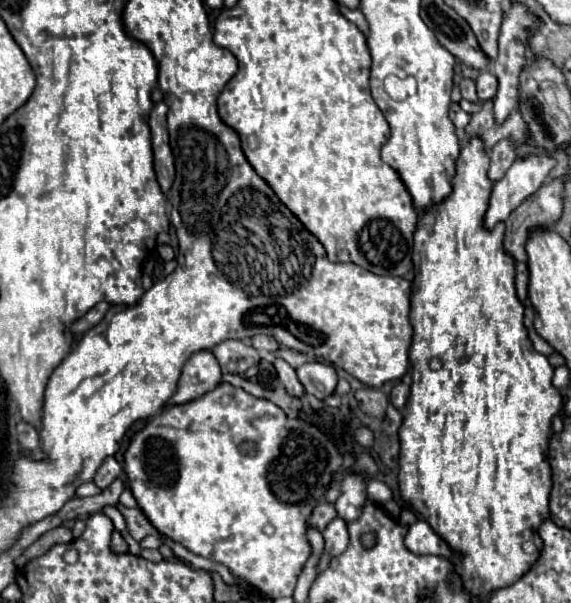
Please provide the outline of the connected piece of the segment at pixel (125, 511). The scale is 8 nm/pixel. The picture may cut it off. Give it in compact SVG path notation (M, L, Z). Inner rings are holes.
M117 504L117 508L123 514L123 518L127 522L127 530L135 540L141 540L147 535L159 534L139 508L125 508L123 504Z

